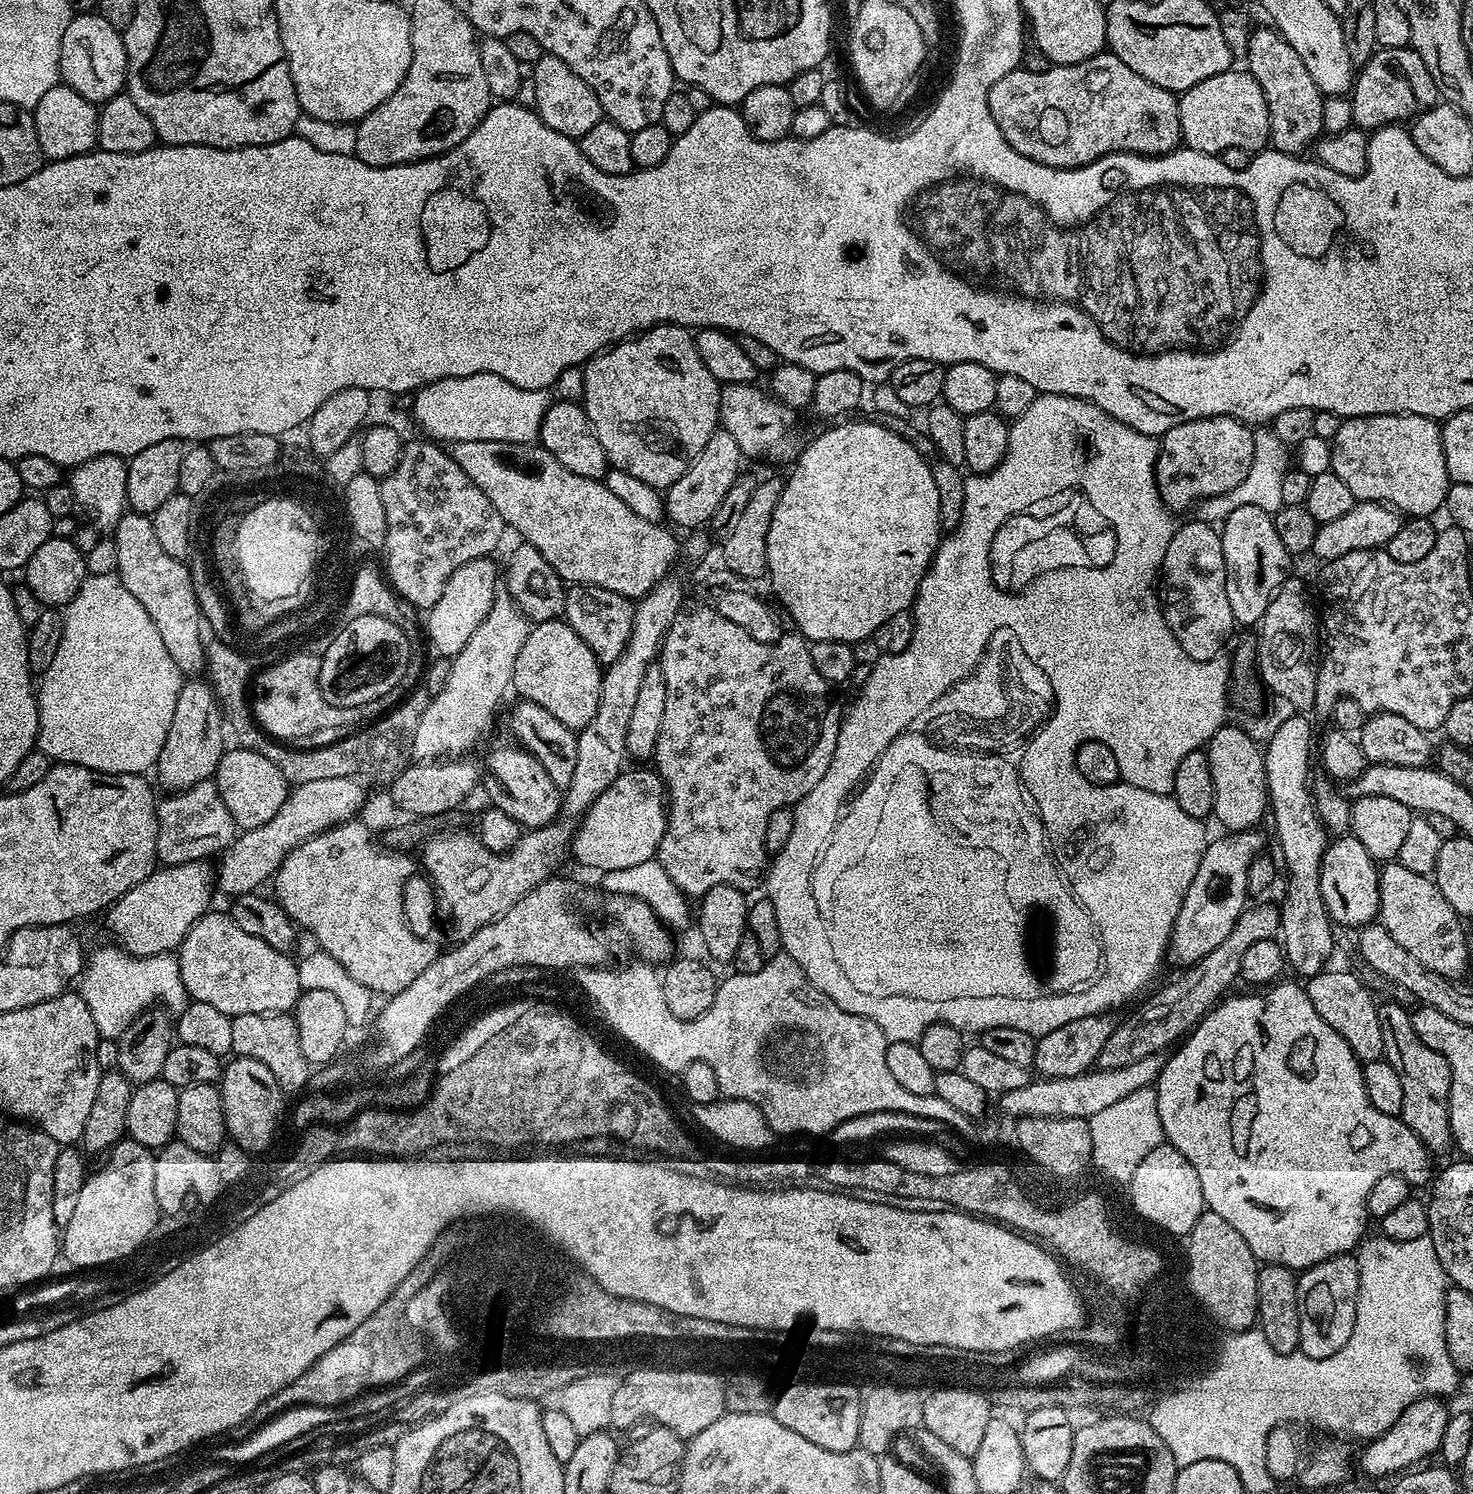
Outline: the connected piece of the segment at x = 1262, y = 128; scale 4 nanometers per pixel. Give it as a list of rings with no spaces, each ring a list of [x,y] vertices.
[[[1229,70],[1222,74],[1214,74],[1206,78],[1206,82],[1198,82],[1198,86],[1190,86],[1190,90],[1179,93],[1180,101],[1180,135],[1183,143],[1199,152],[1228,154],[1231,148],[1241,148],[1247,154],[1255,154],[1269,143],[1270,114],[1266,106],[1266,98],[1262,94],[1262,86],[1247,70]]]

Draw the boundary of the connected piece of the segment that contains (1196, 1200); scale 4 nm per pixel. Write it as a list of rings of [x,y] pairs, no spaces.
[[[1167,1142],[1150,1150],[1150,1154],[1138,1162],[1135,1200],[1141,1218],[1149,1219],[1169,1237],[1187,1237],[1194,1222],[1198,1222],[1198,1218],[1206,1211],[1202,1185],[1198,1182],[1194,1166],[1190,1166],[1190,1162],[1186,1162],[1186,1158],[1182,1158],[1182,1154],[1178,1154],[1178,1150],[1174,1150],[1174,1146]]]

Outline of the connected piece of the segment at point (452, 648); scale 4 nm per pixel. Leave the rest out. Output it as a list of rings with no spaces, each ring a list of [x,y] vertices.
[[[483,556],[477,560],[466,562],[466,566],[458,566],[458,570],[454,570],[454,574],[450,574],[450,578],[442,590],[442,598],[438,598],[438,602],[434,602],[434,606],[427,609],[428,630],[426,626],[426,640],[428,644],[429,642],[432,643],[432,648],[436,651],[437,657],[451,658],[458,655],[462,646],[466,646],[466,642],[470,642],[470,634],[474,634],[474,630],[478,630],[478,625],[485,620],[486,614],[490,614],[490,606],[494,606],[498,591],[494,561],[495,559]]]

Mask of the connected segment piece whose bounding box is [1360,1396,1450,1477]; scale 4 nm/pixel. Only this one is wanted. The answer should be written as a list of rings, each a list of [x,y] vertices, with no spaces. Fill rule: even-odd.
[[[1423,1396],[1421,1400],[1406,1406],[1406,1410],[1402,1410],[1402,1414],[1396,1419],[1396,1424],[1390,1426],[1390,1430],[1363,1445],[1364,1453],[1360,1456],[1361,1470],[1368,1476],[1395,1477],[1427,1461],[1424,1460],[1427,1456],[1435,1457],[1439,1453],[1442,1433],[1446,1431],[1446,1422],[1450,1415],[1450,1408],[1444,1404],[1447,1403],[1443,1399]]]

